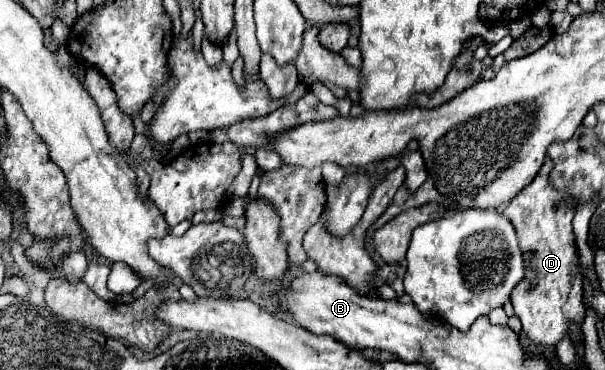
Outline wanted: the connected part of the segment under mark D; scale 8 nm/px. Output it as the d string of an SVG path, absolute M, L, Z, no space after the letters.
M545 158L535 180L523 188L503 210L503 216L511 220L519 246L523 250L525 266L529 266L529 282L521 280L511 294L513 310L523 324L523 332L543 346L555 346L563 336L567 336L567 324L581 324L585 316L583 306L583 284L581 266L577 264L577 246L571 228L575 214L573 200L561 196L553 184L549 184L549 172L553 170L553 160Z

